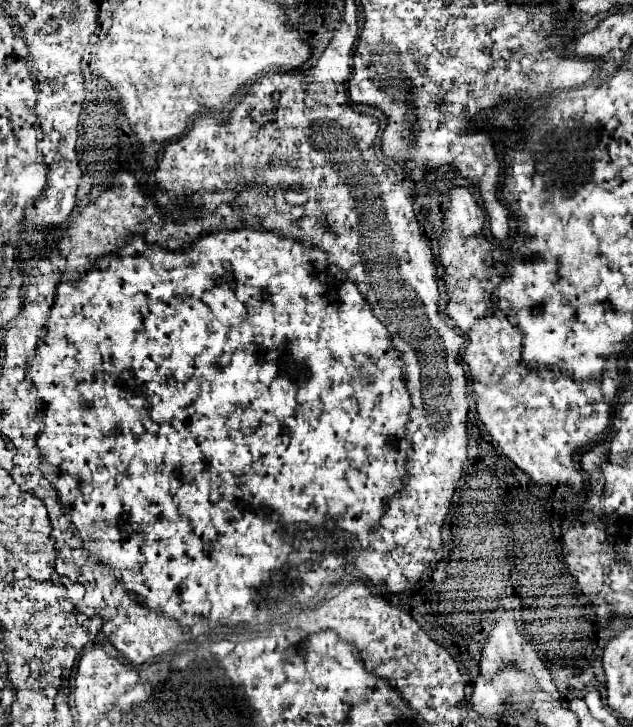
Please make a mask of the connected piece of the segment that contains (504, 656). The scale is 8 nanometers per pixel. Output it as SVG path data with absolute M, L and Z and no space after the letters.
M496 610L494 612L496 618L490 624L490 632L488 632L488 640L482 648L482 660L480 660L480 672L484 672L484 676L492 676L492 672L498 672L500 668L504 668L506 664L516 664L518 668L530 672L532 676L536 676L536 680L540 682L542 690L546 690L548 694L552 694L554 698L560 698L556 692L556 686L550 678L550 670L546 668L546 664L538 658L532 642L528 642L524 638L524 634L518 630L516 626L516 618L514 618L514 610Z

